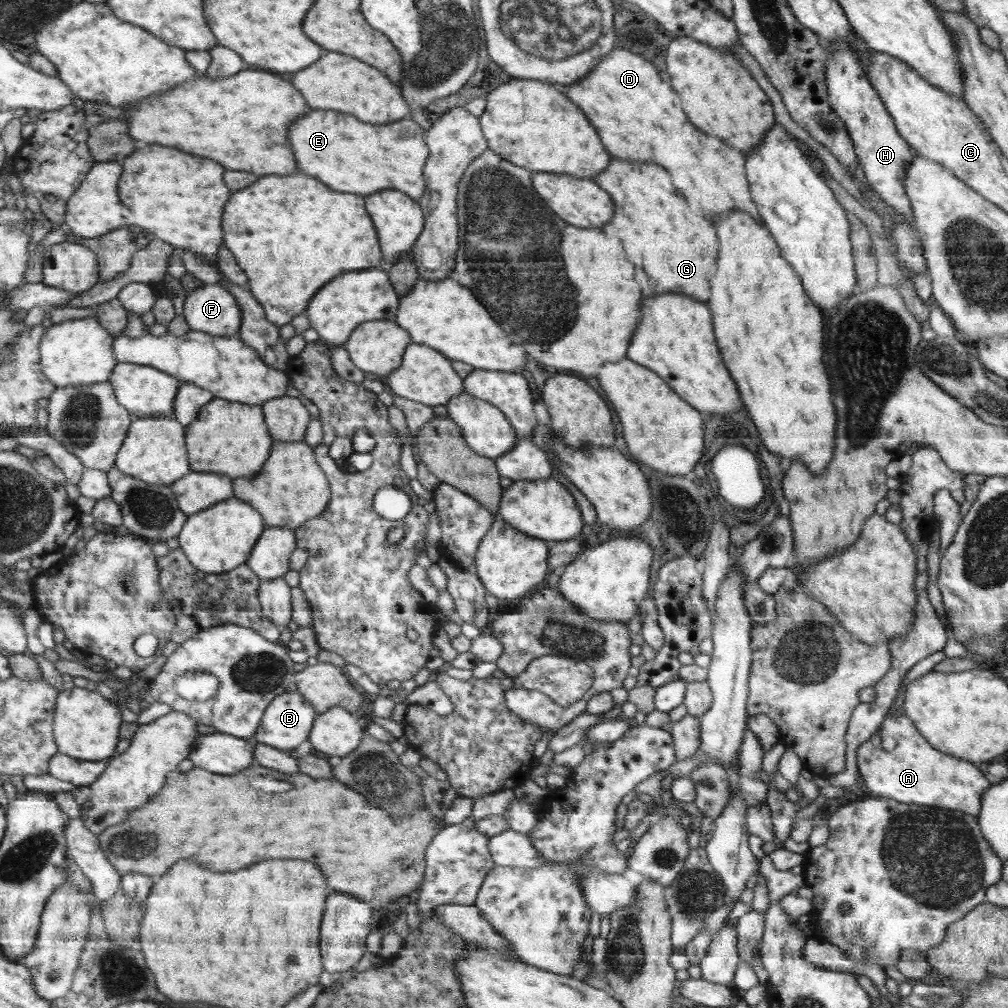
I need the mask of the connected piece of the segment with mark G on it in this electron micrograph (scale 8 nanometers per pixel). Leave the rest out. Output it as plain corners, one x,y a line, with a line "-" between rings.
612,158
612,166
608,172
600,172
596,176
600,180
600,188
608,188
612,196
616,196
616,220
604,226
604,232
614,234
628,244
628,260
636,264
636,276
640,276
640,288
644,288
644,296
662,294
662,292
684,292
698,300
708,300
710,296
710,278
716,272
716,258
718,258
718,236
716,228
704,220
702,216
690,214
684,196
674,188
670,174
660,164
646,164
646,162
626,162

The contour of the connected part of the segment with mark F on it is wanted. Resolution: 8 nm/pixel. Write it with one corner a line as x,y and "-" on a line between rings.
204,284
187,299
185,313
191,330
214,336
238,336
243,314
235,294
221,284

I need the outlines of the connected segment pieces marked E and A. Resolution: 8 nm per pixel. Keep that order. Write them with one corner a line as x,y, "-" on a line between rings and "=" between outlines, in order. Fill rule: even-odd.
312,109
292,124
292,148
300,160
300,172
318,176
338,192
362,194
366,198
376,191
398,189
418,202
423,198
427,180
423,170
430,149
423,127
410,117
386,124
370,124
359,117
334,109
=
888,715
879,730
856,752
859,774
871,797
900,800
904,804
936,804
944,809
978,816
982,811
983,795
992,786
977,764
938,752
922,738
911,717
-
891,736
896,740
894,750
884,750
882,740

